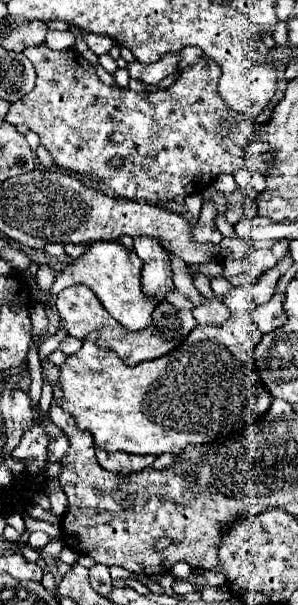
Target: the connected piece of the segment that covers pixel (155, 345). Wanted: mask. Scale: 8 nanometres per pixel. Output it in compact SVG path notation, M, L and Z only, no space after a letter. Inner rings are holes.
M69 286L65 290L61 290L57 294L57 310L61 314L61 320L65 322L67 326L67 332L69 336L75 336L79 340L85 340L89 336L89 332L97 330L99 332L99 338L97 338L97 344L101 348L107 348L107 350L115 350L119 354L119 358L127 364L127 366L135 366L139 362L145 362L145 360L155 360L155 358L161 358L165 356L167 352L175 350L187 336L189 332L197 326L197 320L193 318L191 310L181 310L181 308L175 308L173 304L169 302L161 302L155 312L153 312L153 324L143 328L143 330L137 330L137 332L131 332L131 330L125 330L103 306L101 302L97 300L97 296L85 288L85 286Z

